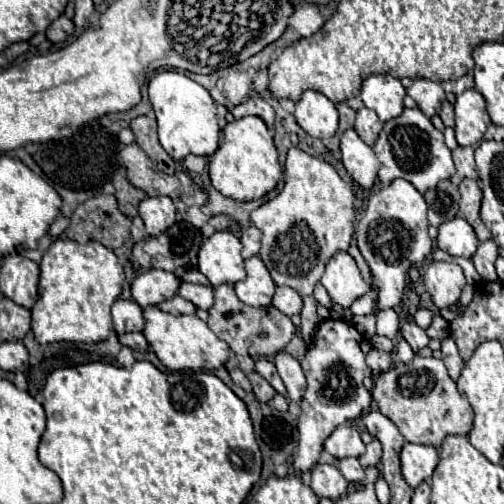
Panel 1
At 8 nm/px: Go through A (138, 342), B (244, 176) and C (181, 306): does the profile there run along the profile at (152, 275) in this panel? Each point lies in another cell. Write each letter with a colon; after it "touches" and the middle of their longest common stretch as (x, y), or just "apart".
A: apart
B: apart
C: touches (166, 300)

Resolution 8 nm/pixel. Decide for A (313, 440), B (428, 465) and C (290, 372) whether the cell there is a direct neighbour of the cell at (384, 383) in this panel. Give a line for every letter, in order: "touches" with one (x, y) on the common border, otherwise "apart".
A: touches (371, 398)
B: touches (422, 444)
C: apart

